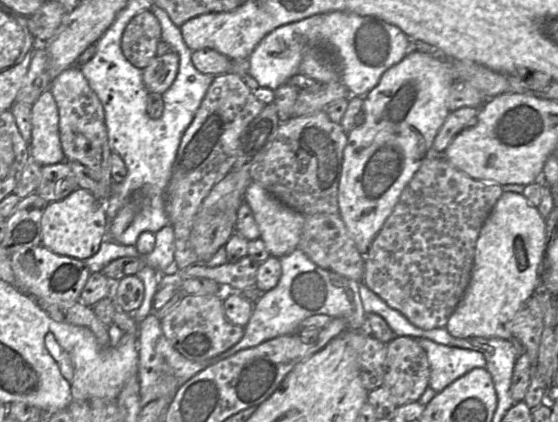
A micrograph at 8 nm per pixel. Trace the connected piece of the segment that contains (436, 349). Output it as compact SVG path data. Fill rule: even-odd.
M413 338L427 354L429 387L435 393L440 393L474 368L486 368L486 360L481 352L438 344L427 338Z

